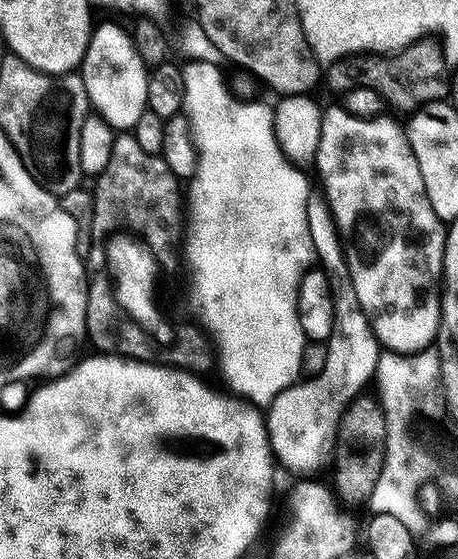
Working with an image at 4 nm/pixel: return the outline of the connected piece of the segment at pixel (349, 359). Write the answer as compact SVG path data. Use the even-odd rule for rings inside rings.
M322 190L307 194L306 219L313 239L316 258L329 281L334 303L334 327L325 347L329 349L325 363L315 377L300 380L279 392L268 405L264 425L272 456L293 471L313 471L323 461L325 447L338 434L343 405L354 400L376 376L381 346L371 329L371 323L360 305L353 287L341 231ZM338 399L342 402L339 403ZM268 412L268 413L267 413Z

